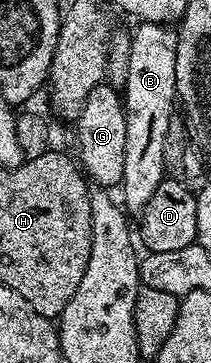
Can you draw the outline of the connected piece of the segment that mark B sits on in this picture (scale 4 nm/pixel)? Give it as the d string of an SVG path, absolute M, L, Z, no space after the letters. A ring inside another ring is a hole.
M148 21L136 27L130 40L126 82L122 87L126 114L126 170L122 170L122 204L132 214L143 212L154 190L158 190L158 186L166 179L163 147L177 99L174 78L174 58L177 52L175 31L167 25Z

